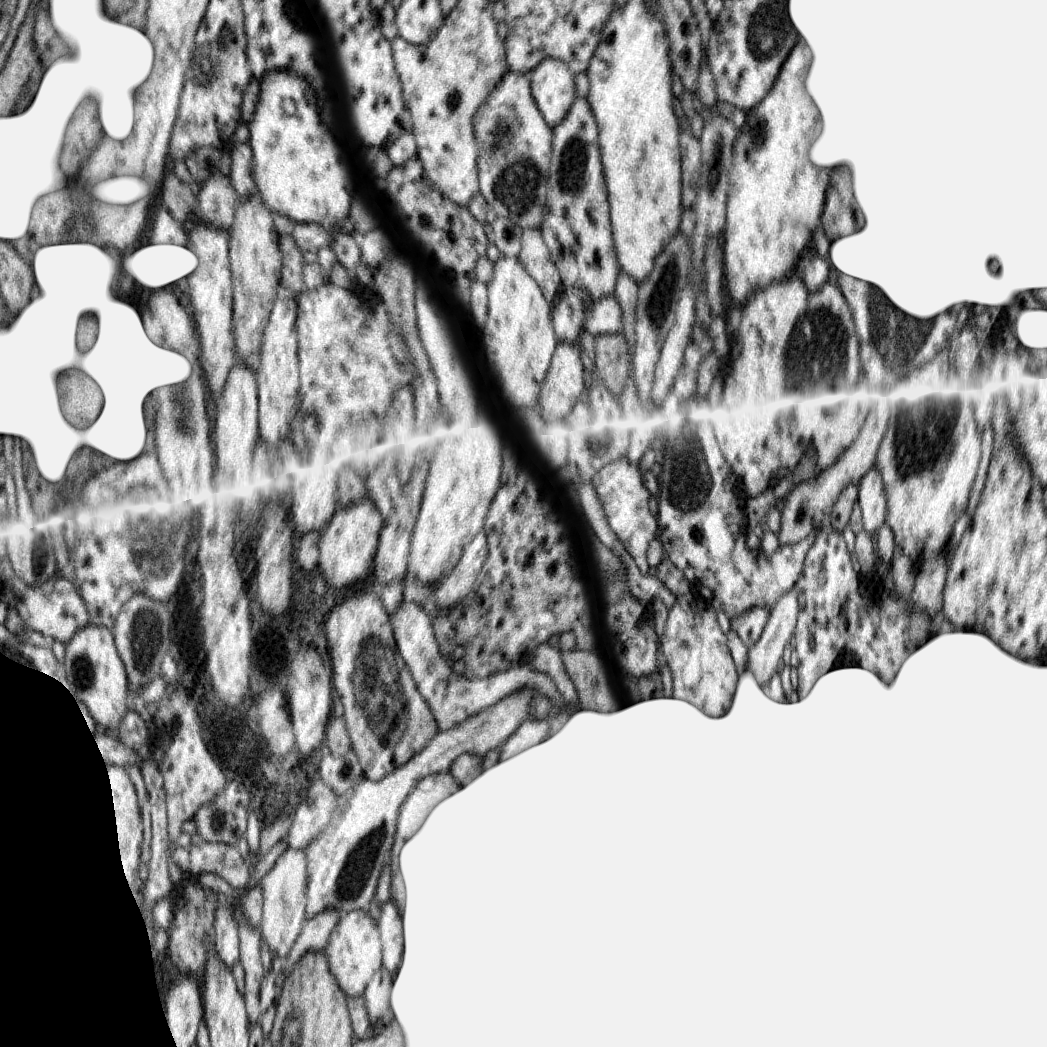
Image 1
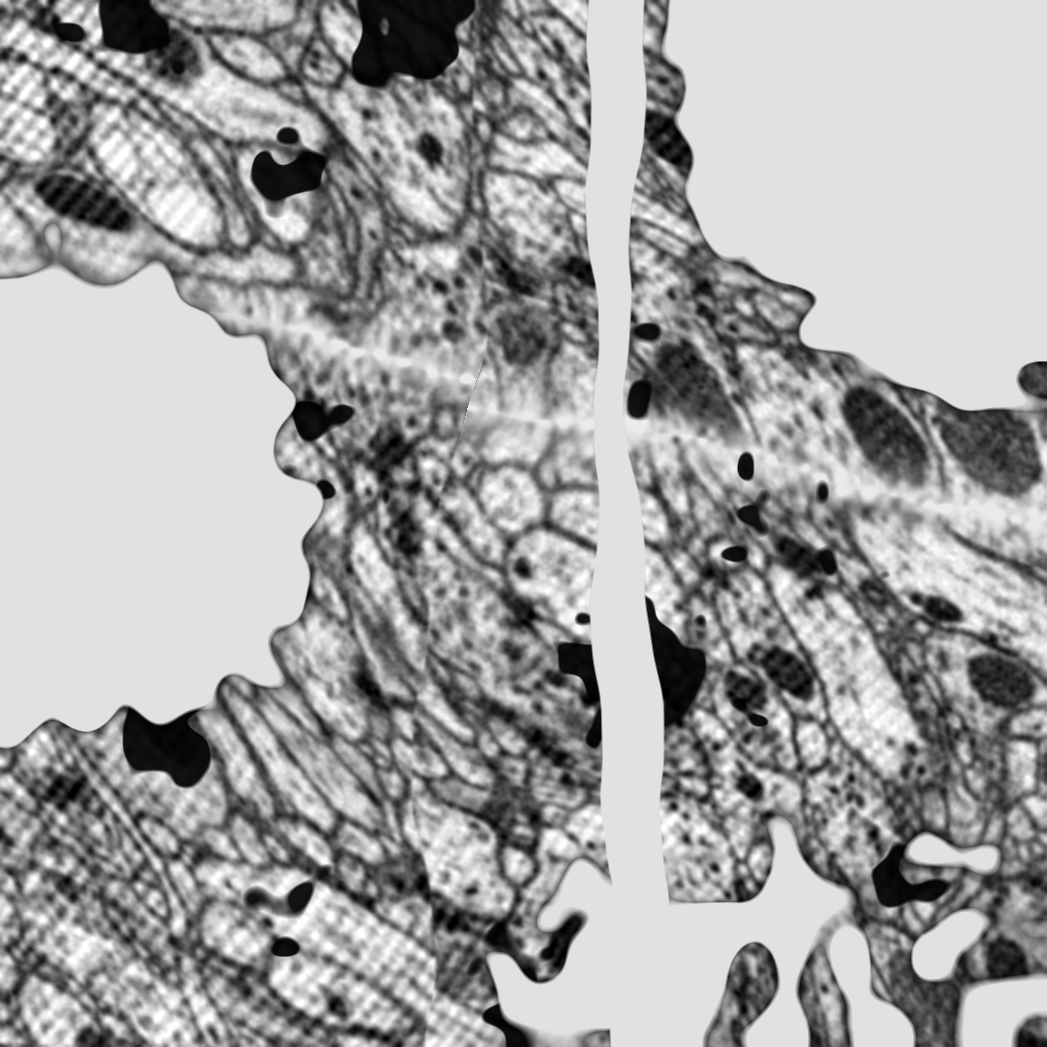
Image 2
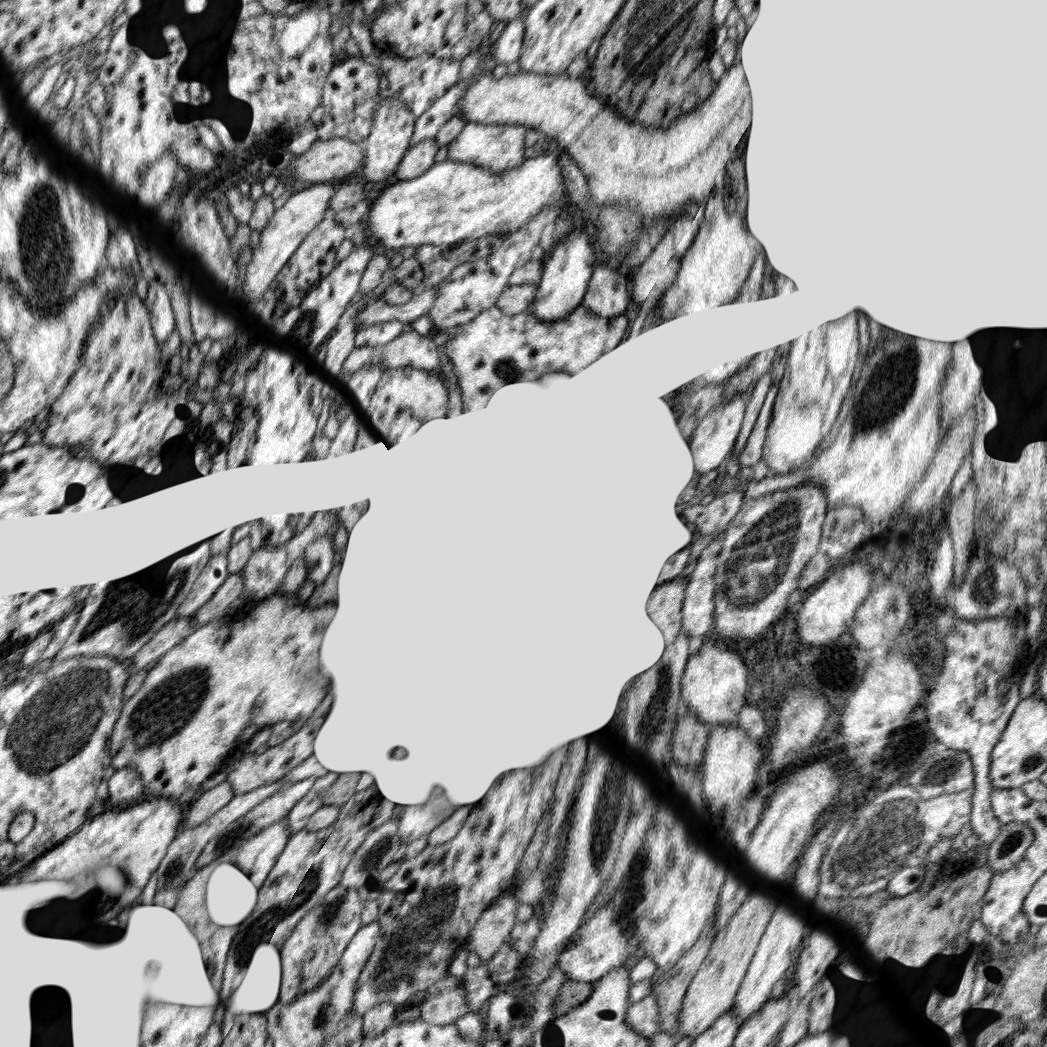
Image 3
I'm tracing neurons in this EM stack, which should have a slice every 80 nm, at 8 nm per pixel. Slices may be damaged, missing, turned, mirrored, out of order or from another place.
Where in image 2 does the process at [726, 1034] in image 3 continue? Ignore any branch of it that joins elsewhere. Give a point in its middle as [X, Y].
[361, 844]

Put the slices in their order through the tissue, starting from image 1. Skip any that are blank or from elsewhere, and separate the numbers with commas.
1, 2, 3

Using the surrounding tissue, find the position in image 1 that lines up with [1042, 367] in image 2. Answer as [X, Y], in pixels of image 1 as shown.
[991, 326]

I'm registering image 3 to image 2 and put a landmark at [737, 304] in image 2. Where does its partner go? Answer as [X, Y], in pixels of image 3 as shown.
[331, 562]

